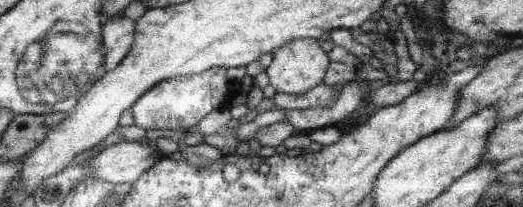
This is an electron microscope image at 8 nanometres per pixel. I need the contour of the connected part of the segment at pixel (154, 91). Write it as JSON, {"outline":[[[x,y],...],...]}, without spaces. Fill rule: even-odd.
{"outline":[[[212,68],[193,76],[172,78],[155,85],[132,106],[137,127],[144,130],[193,130],[209,113],[220,111],[223,99],[229,97],[225,68]]]}

